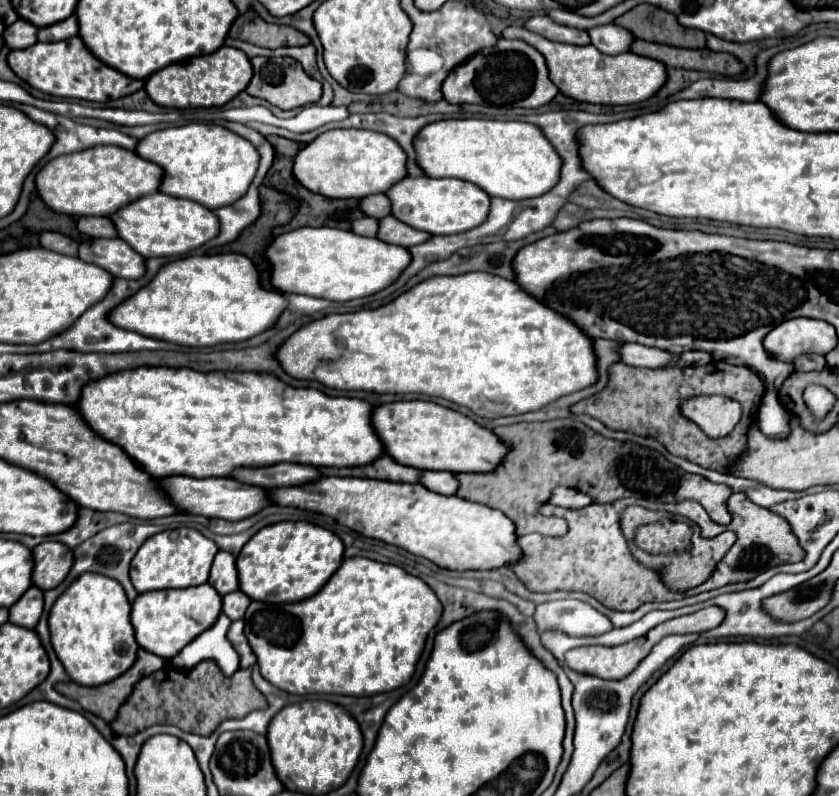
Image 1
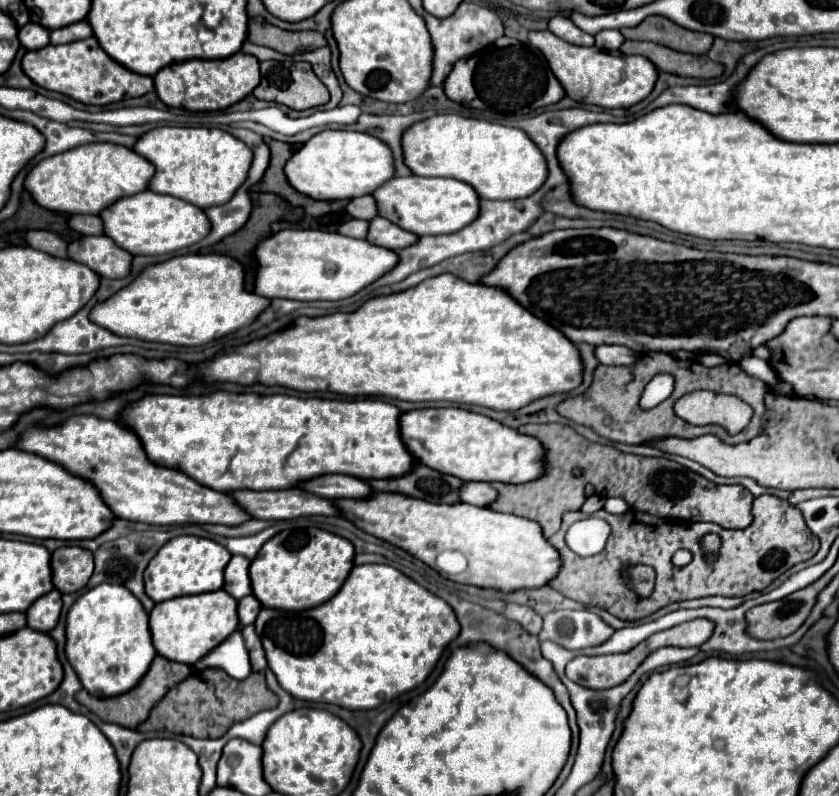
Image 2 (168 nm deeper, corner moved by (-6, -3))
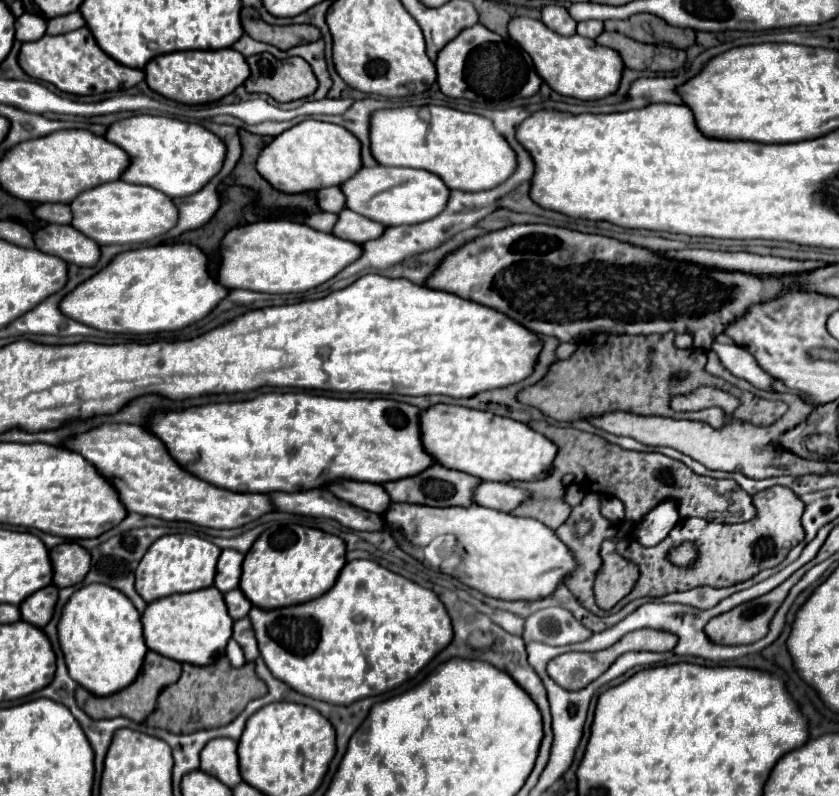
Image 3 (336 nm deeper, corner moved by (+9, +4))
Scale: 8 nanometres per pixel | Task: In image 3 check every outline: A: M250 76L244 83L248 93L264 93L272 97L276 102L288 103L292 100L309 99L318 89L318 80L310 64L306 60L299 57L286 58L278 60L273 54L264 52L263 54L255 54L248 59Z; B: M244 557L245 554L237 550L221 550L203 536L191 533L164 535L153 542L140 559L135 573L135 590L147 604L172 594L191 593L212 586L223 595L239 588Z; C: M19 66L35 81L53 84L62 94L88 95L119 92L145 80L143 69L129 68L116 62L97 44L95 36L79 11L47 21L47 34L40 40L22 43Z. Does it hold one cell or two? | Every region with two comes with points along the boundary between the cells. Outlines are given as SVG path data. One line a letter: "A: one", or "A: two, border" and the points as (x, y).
A: one
B: two, border (221, 550), (215, 566), (214, 585)
C: two, border (85, 25), (64, 33), (47, 33)

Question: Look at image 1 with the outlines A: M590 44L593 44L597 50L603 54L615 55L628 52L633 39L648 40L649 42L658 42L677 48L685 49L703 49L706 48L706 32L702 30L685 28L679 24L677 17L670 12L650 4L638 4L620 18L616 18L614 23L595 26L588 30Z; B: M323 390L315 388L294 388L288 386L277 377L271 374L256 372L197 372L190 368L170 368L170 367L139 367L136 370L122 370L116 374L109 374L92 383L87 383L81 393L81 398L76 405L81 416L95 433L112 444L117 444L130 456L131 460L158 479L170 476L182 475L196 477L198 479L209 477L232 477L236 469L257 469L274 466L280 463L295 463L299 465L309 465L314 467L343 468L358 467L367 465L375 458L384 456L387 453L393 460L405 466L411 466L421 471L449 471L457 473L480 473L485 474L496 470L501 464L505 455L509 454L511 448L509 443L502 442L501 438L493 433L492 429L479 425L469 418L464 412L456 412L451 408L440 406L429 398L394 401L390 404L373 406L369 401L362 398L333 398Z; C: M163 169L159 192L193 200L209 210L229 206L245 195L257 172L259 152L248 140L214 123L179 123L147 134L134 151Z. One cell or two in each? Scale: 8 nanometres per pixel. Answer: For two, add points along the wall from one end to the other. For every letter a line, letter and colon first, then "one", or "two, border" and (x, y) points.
A: two, border (613, 23), (624, 27), (634, 38)
B: two, border (375, 406), (372, 410), (371, 422), (385, 452)
C: one

